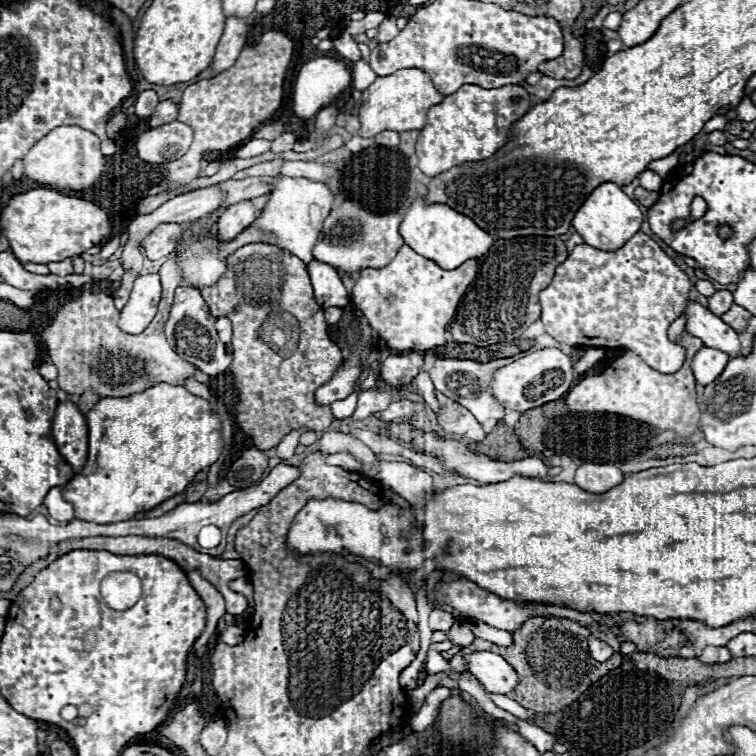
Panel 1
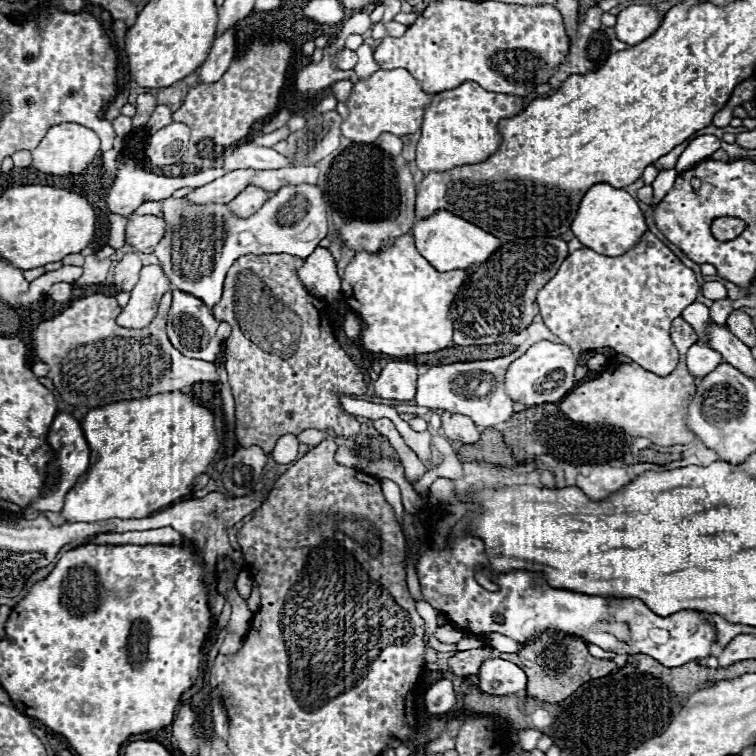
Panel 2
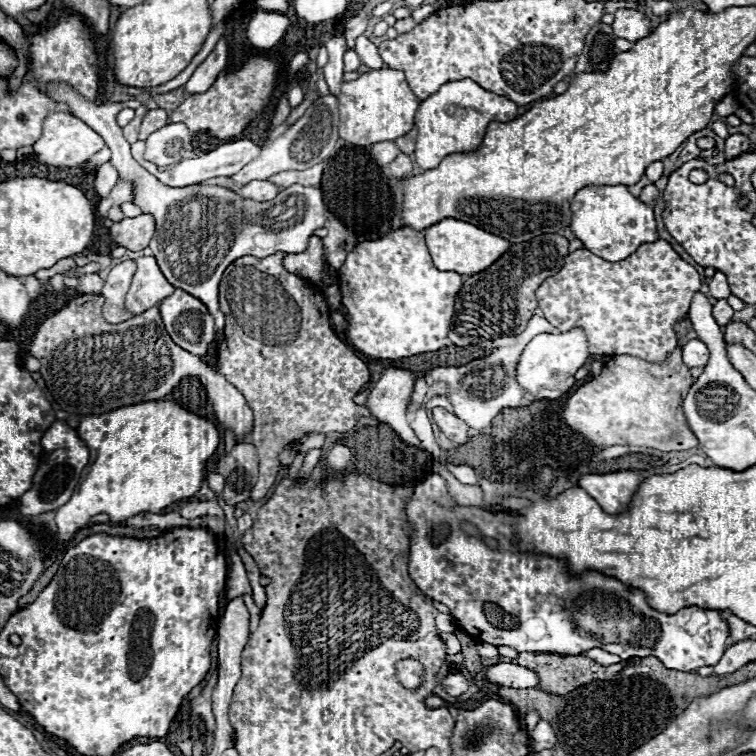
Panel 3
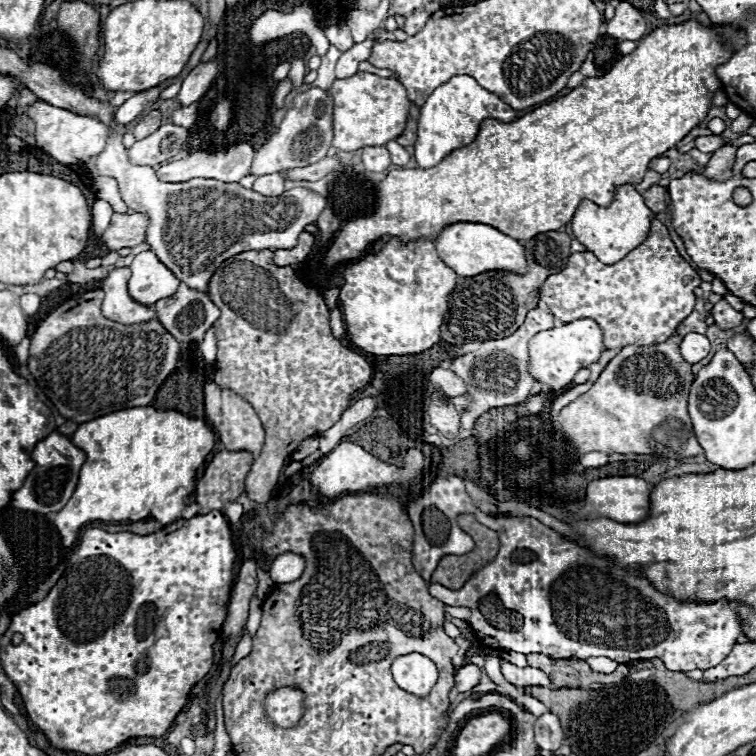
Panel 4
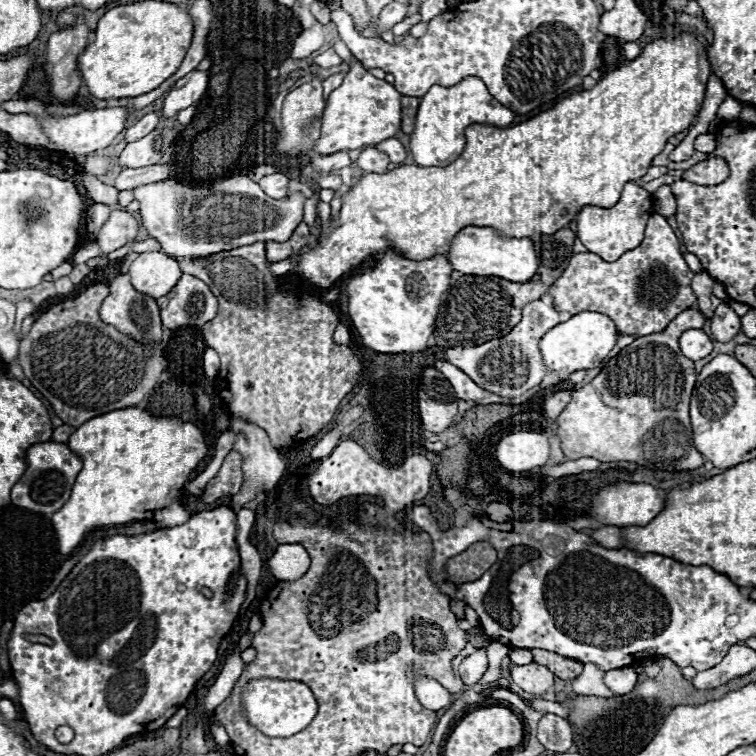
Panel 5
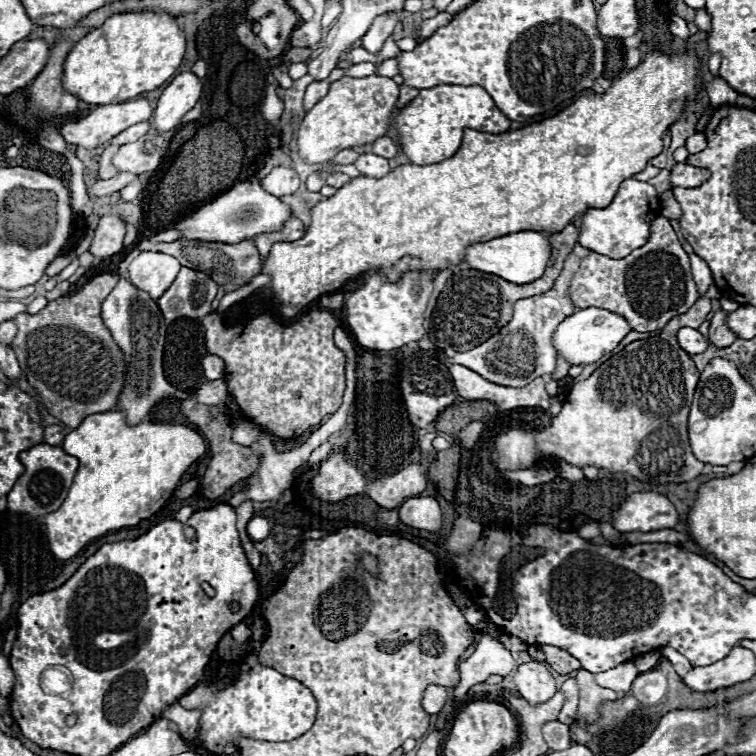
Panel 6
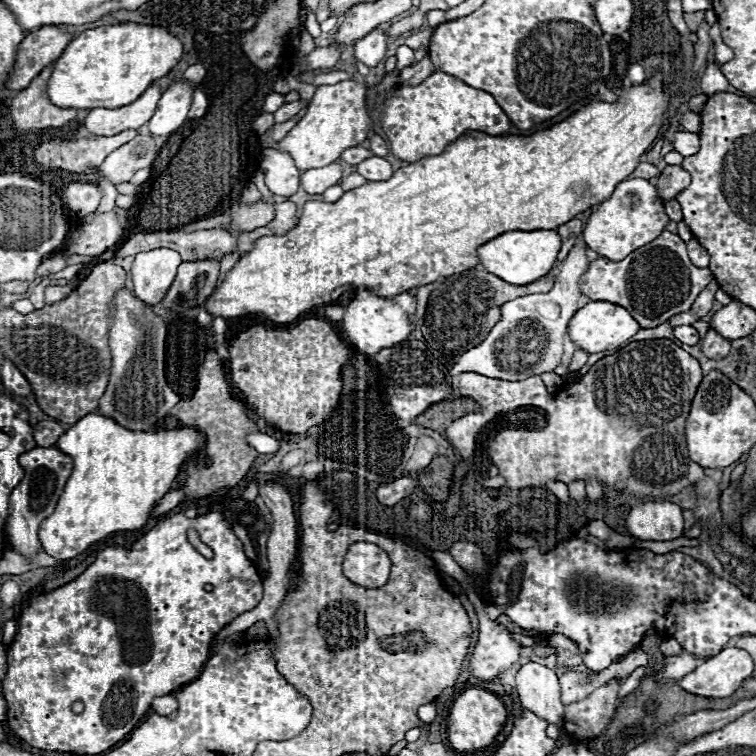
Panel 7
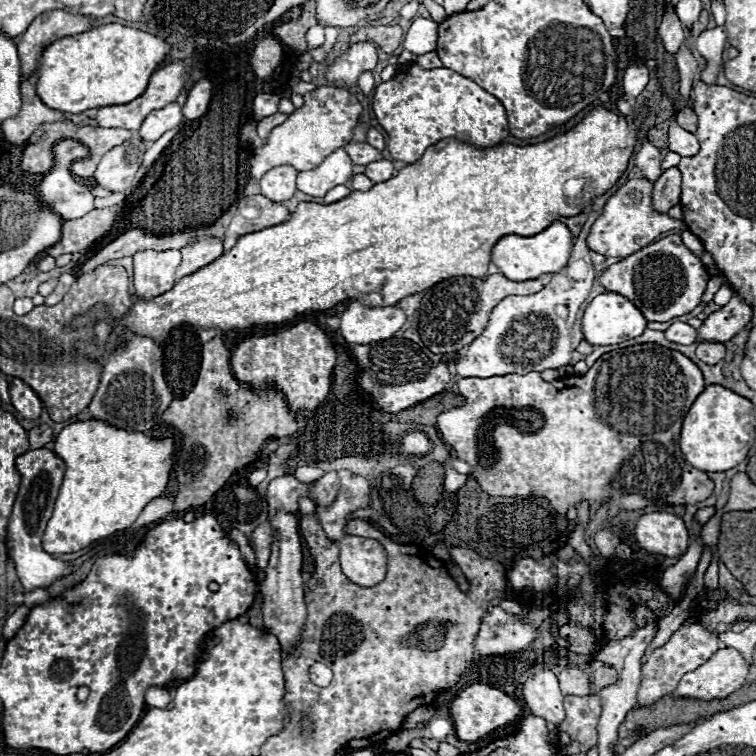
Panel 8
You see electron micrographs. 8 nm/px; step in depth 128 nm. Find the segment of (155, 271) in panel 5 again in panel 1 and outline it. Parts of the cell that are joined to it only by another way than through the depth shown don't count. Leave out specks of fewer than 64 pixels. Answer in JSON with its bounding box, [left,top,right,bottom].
[118,272,162,334]

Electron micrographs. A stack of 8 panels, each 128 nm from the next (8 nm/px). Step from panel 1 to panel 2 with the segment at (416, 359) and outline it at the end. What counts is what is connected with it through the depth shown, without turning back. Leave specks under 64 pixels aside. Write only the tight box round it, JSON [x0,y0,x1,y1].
[374,360,416,402]

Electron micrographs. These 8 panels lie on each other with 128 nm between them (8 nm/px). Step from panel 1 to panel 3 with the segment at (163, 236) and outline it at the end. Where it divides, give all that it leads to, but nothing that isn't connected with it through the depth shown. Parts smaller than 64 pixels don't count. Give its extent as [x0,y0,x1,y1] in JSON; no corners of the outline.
[110,214,154,252]

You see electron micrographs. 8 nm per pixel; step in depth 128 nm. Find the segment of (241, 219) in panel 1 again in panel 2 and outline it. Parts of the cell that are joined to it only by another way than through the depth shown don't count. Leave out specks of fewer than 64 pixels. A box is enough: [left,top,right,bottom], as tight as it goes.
[228,186,270,218]

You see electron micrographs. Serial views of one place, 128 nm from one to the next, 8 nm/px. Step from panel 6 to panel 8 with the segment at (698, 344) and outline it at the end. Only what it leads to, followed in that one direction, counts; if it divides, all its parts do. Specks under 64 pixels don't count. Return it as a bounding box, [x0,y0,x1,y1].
[666,322,696,344]

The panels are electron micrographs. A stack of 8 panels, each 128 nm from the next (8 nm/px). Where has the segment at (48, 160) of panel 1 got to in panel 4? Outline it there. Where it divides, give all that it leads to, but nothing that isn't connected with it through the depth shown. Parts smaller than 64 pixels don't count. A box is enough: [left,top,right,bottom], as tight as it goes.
[26,100,110,164]

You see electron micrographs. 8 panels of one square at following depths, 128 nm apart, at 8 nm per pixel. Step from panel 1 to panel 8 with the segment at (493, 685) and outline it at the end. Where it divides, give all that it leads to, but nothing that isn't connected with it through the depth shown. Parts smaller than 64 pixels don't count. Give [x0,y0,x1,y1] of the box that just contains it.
[522,670,564,724]

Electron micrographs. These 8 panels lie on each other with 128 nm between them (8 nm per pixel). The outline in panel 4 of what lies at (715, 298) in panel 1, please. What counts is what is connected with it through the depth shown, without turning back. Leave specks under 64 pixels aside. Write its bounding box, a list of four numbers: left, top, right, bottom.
[712,300,744,328]

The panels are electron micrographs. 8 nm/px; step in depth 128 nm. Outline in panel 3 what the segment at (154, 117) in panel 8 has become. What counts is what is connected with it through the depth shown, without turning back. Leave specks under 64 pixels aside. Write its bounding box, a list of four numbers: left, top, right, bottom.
[184,40,228,94]

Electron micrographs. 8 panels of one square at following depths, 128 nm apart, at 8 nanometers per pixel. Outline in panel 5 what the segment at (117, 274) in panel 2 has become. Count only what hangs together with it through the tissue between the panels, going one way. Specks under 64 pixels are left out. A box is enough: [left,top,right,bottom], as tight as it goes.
[100,274,162,344]

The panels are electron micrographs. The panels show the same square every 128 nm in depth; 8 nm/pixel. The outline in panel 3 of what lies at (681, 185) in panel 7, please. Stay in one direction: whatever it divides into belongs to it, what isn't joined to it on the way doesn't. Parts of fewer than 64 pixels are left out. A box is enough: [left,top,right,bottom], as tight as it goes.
[724,134,750,160]

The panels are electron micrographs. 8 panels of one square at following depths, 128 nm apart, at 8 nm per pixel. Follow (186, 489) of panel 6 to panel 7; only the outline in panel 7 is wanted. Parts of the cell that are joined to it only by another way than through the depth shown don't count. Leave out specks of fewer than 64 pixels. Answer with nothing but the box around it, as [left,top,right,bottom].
[150,490,184,518]

